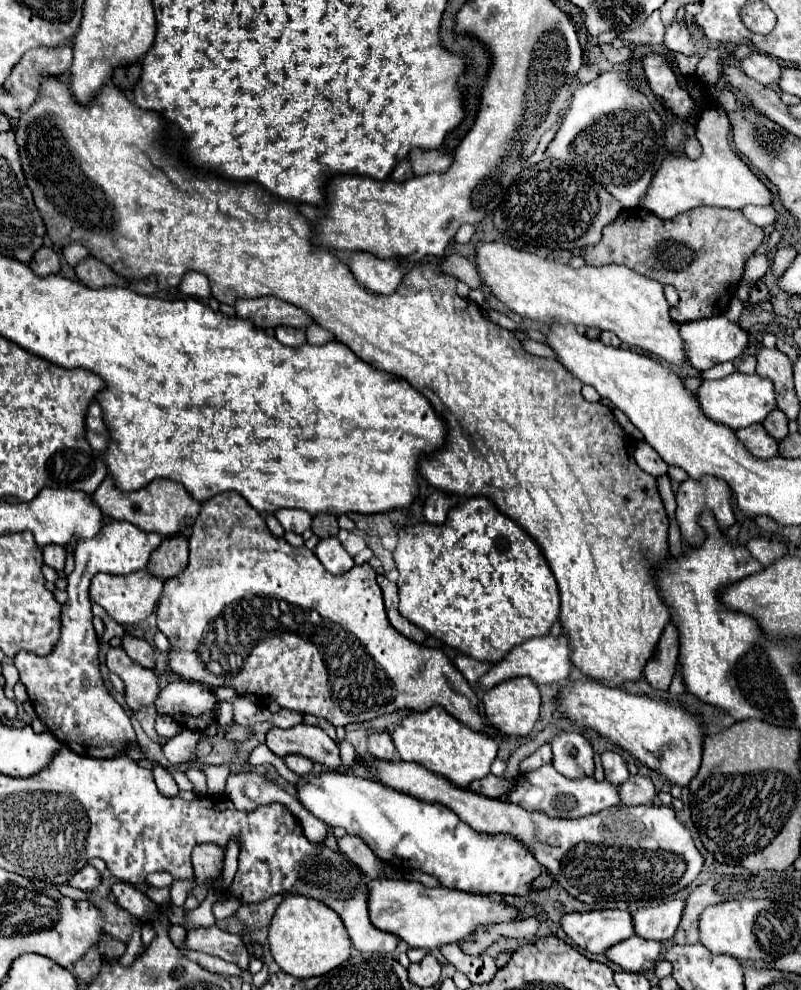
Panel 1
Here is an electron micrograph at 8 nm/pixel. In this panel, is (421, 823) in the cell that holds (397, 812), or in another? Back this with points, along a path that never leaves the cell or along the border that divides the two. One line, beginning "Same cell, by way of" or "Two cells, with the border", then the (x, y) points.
Same cell, by way of (409, 823)

